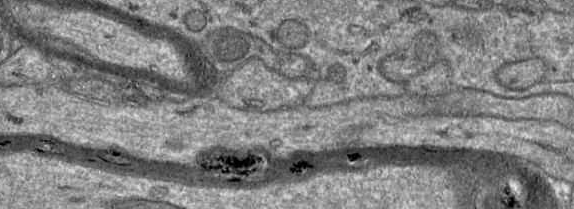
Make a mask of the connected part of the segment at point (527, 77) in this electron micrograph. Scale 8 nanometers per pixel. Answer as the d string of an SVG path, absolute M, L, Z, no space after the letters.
M540 58L505 64L497 72L498 81L510 89L526 89L542 80L546 65Z

